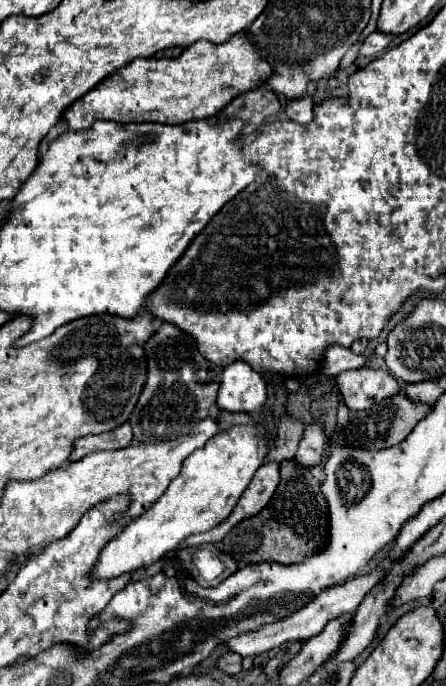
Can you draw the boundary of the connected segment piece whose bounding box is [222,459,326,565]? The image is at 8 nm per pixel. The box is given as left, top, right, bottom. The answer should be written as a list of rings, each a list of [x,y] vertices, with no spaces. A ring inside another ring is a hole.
[[[292,459],[282,461],[280,463],[280,485],[278,485],[274,497],[270,499],[270,503],[258,515],[240,521],[224,537],[224,541],[222,541],[224,551],[230,553],[240,565],[260,563],[260,561],[278,561],[278,563],[290,565],[290,563],[302,561],[304,557],[312,555],[326,541],[326,505],[324,505],[324,497],[320,497],[318,487],[320,487],[320,481],[314,479],[312,471],[298,471],[298,467],[294,465]]]

